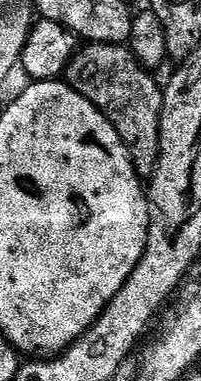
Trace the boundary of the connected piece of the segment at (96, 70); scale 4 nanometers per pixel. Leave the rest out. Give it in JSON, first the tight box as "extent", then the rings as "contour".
{"extent":[64,43,162,178],"contour":[[[87,43],[74,53],[64,73],[65,83],[92,102],[114,124],[130,150],[134,169],[143,178],[153,177],[160,158],[162,93],[151,73],[120,44]]]}

